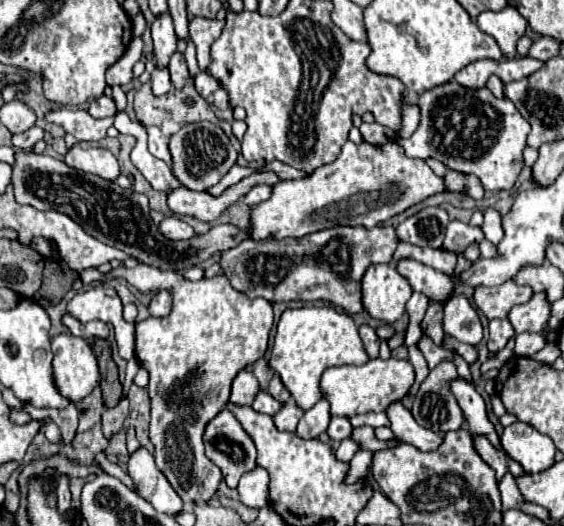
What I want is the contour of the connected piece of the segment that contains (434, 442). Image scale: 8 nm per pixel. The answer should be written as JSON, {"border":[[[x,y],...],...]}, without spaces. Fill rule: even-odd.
{"border":[[[393,402],[389,408],[387,408],[387,418],[391,422],[391,430],[395,434],[397,440],[401,442],[407,442],[423,452],[429,452],[429,450],[437,450],[437,446],[441,444],[441,436],[419,426],[411,412],[403,406],[403,402]]]}

